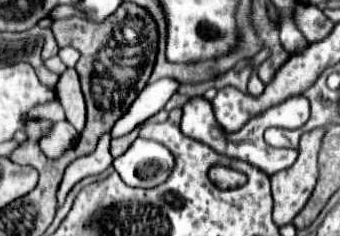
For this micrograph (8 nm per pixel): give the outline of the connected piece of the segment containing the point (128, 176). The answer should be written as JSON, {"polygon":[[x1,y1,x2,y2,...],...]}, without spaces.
{"polygon":[[136,138,134,144,114,160,114,168,128,186,152,188,170,176,172,156,162,144]]}

